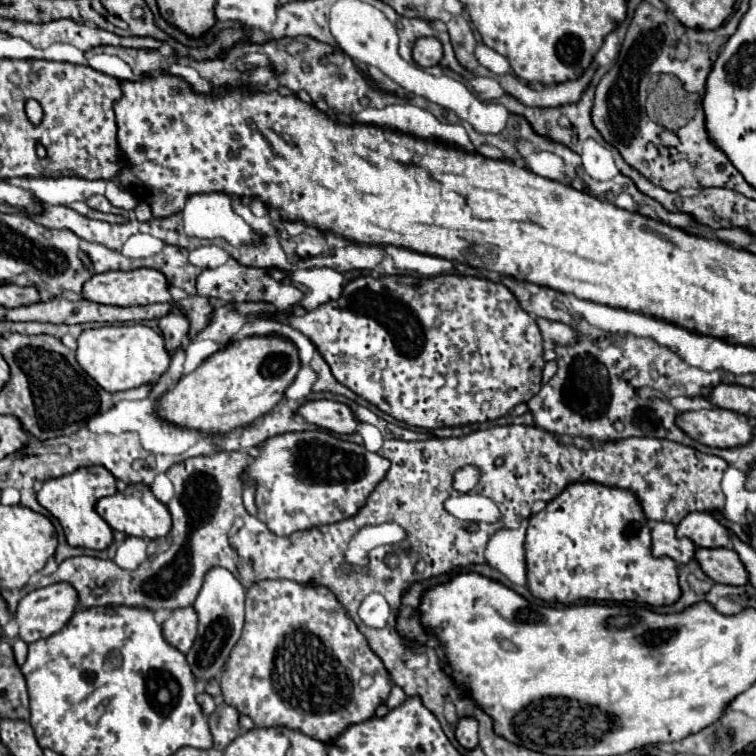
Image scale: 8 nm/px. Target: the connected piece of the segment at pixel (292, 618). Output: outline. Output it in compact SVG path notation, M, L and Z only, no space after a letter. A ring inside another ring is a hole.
M263 579L247 589L245 605L245 627L241 639L229 653L219 683L223 701L239 713L249 715L257 727L285 725L323 743L331 743L347 725L371 719L377 705L389 697L393 687L389 671L327 587L301 585L289 579Z

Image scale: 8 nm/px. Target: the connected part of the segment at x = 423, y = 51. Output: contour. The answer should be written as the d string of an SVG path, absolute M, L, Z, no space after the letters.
M421 37L415 43L415 63L419 67L433 67L439 65L443 57L443 47L437 37Z

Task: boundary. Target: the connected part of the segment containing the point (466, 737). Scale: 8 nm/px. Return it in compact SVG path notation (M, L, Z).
M461 717L457 723L457 729L455 729L455 737L463 747L467 747L467 749L475 747L477 745L477 719Z

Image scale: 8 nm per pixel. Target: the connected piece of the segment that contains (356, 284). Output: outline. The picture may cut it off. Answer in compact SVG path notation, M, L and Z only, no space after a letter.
M451 273L431 279L365 275L349 281L337 301L303 313L283 311L269 319L287 323L309 337L341 385L413 427L439 429L493 421L507 415L517 403L527 403L541 389L545 361L539 327L503 283L489 279Z

